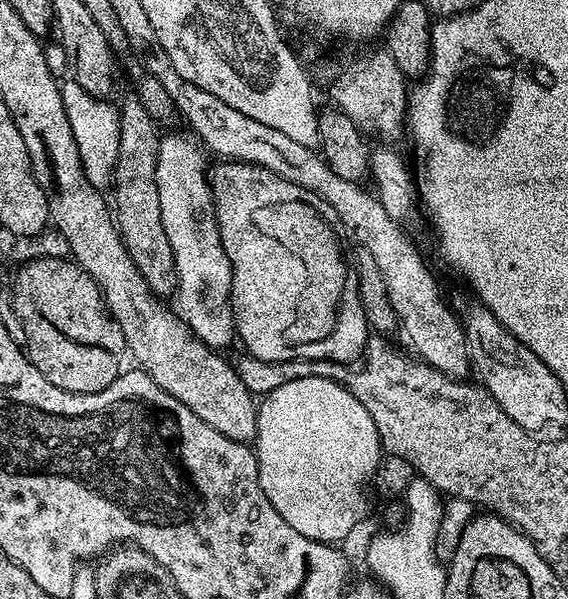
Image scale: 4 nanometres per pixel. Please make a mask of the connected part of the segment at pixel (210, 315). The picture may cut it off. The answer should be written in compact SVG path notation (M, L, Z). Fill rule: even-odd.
M190 132L171 133L160 136L159 150L157 151L157 199L161 199L161 227L165 227L165 235L169 237L169 247L173 247L173 255L177 263L177 287L173 294L173 308L179 314L186 325L197 335L197 339L201 339L201 343L205 343L209 348L216 351L226 350L226 345L236 340L235 332L235 316L231 310L231 264L229 263L229 255L225 255L225 247L221 243L221 235L219 234L219 224L215 218L215 200L211 194L211 182L208 177L209 161L203 158L205 149L202 144Z

